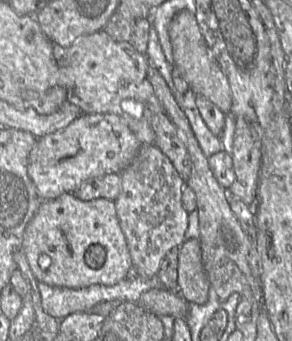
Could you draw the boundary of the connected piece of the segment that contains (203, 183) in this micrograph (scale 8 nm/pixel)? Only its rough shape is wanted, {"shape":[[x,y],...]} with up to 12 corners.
{"shape":[[152,65],[147,78],[192,161],[201,257],[220,301],[263,303],[251,239],[187,117]]}

